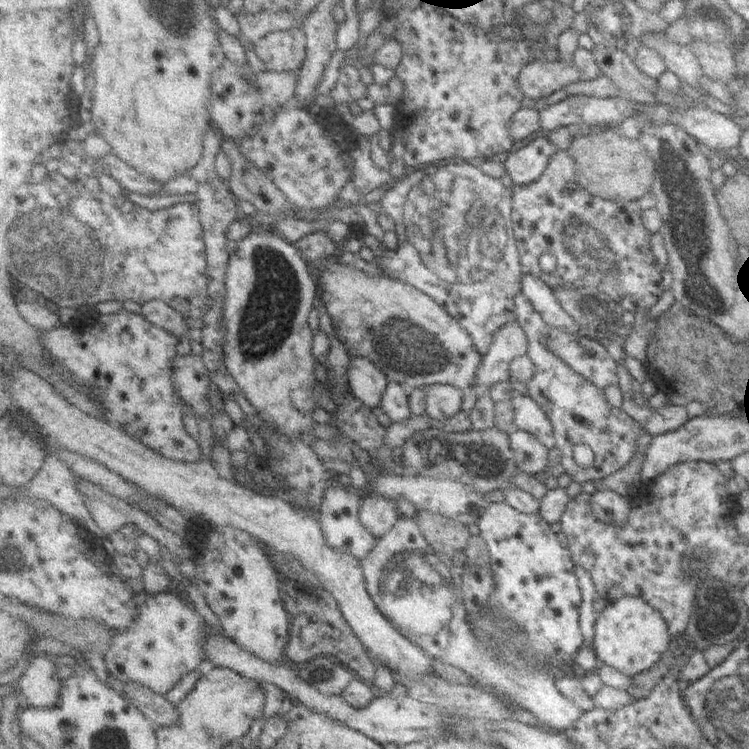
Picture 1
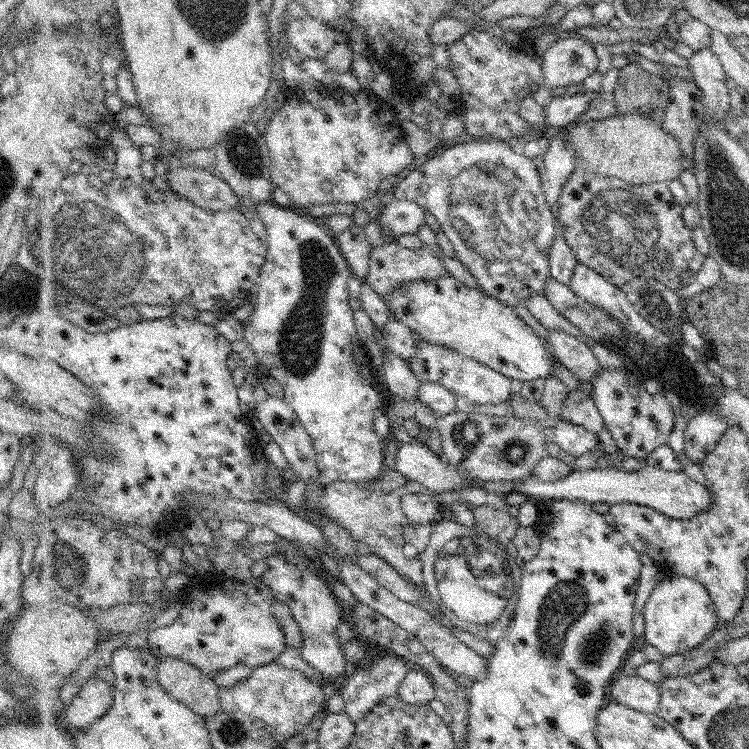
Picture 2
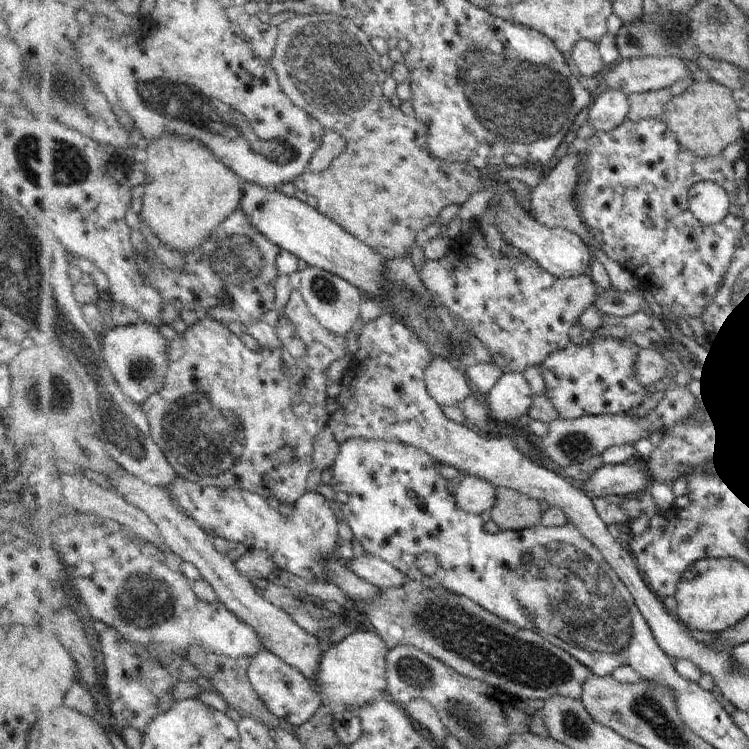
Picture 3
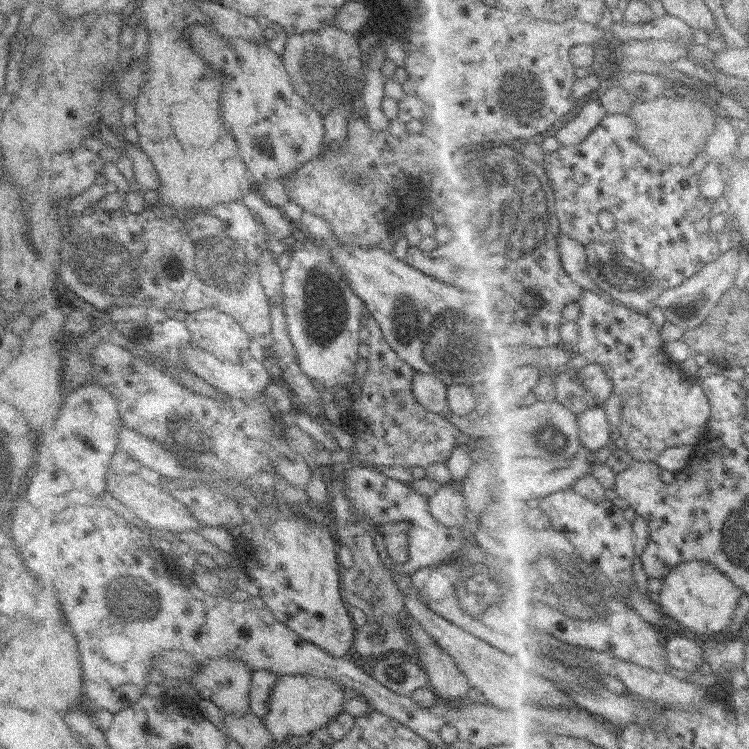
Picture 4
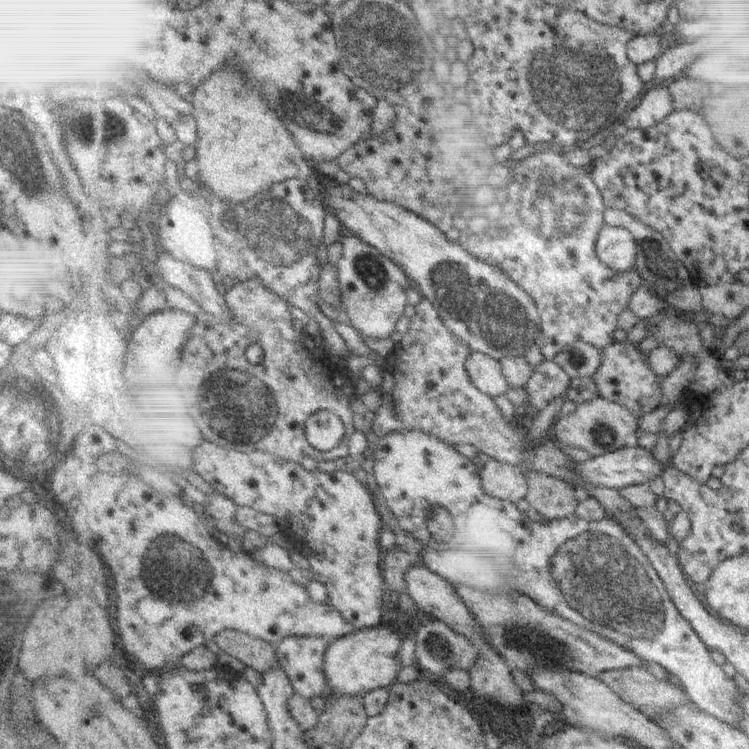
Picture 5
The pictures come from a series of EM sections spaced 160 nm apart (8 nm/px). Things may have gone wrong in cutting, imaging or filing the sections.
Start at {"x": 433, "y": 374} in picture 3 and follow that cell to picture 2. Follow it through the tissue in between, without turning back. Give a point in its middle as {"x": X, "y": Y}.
{"x": 396, "y": 337}

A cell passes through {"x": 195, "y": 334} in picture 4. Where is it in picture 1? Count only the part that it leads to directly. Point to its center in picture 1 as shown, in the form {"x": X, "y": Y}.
{"x": 159, "y": 315}

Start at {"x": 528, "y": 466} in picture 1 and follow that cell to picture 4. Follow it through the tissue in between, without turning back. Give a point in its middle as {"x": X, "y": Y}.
{"x": 594, "y": 426}

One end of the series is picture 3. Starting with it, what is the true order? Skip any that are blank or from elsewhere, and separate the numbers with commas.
3, 5, 4, 1, 2

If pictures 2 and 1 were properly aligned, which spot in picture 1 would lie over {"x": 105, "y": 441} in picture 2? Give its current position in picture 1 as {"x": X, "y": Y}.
{"x": 53, "y": 438}

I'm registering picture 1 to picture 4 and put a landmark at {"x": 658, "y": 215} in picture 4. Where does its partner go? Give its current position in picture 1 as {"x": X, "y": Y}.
{"x": 615, "y": 245}

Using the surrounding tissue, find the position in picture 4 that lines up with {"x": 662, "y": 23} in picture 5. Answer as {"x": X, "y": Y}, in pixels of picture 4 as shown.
{"x": 605, "y": 25}

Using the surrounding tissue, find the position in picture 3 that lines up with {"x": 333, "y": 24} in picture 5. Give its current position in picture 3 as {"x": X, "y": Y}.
{"x": 277, "y": 46}

